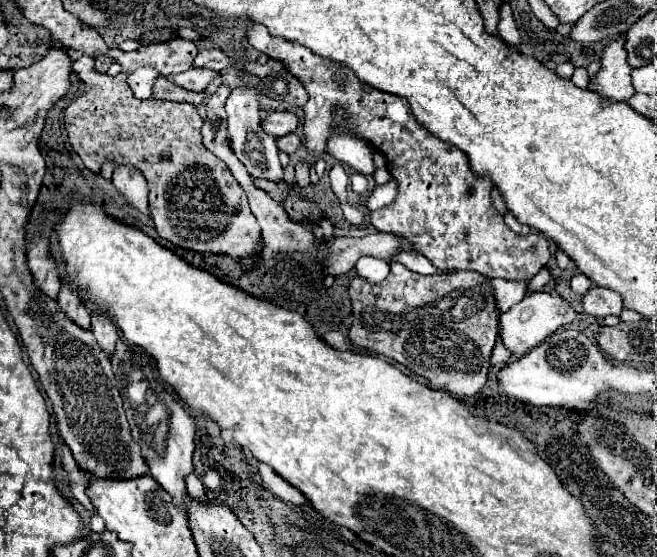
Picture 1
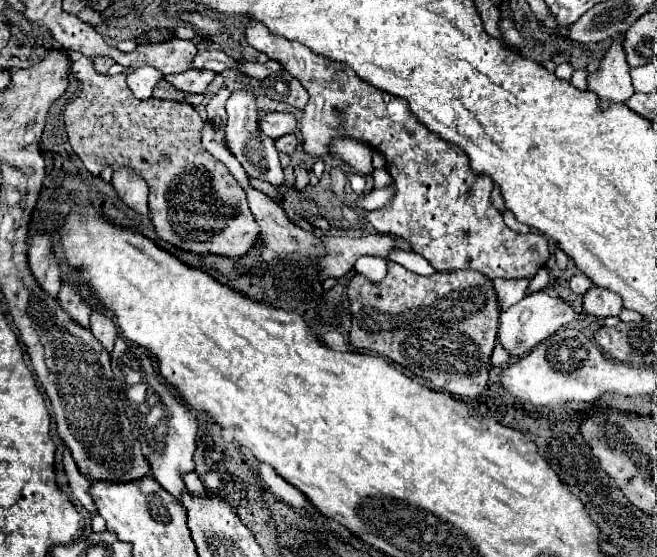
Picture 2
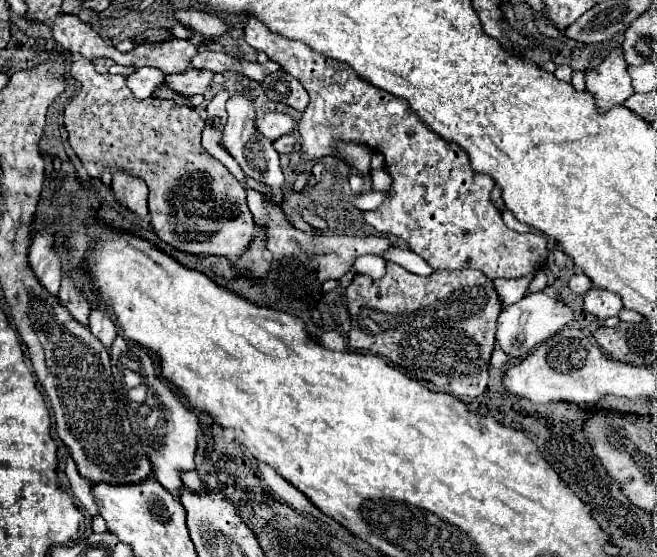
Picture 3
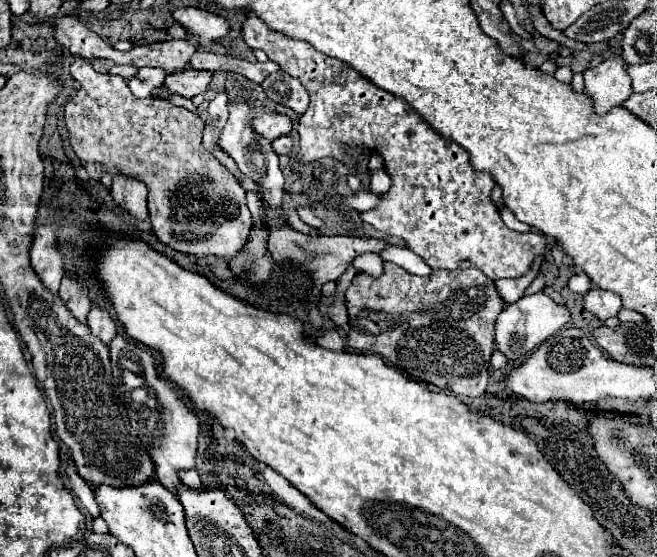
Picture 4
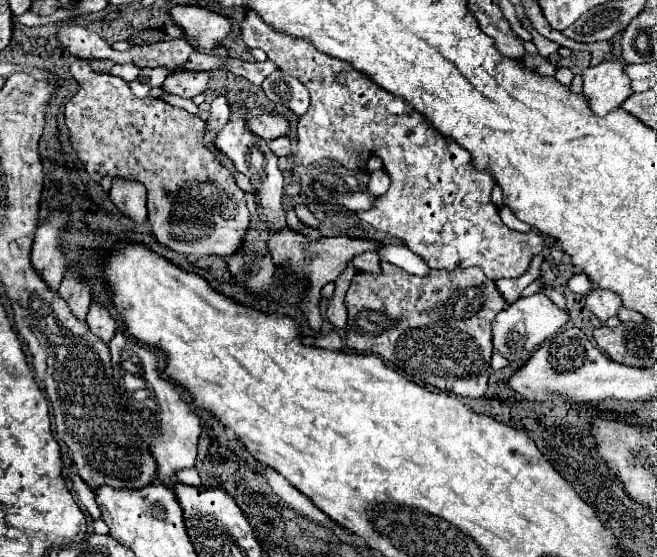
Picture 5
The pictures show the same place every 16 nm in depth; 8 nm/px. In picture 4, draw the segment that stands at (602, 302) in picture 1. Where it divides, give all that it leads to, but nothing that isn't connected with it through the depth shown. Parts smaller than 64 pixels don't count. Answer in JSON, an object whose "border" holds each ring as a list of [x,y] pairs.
{"border":[[[592,288],[586,296],[586,310],[590,310],[592,314],[596,314],[602,322],[608,320],[610,316],[616,316],[618,310],[622,308],[622,300],[618,294],[610,292],[610,290],[600,290],[600,288]]]}

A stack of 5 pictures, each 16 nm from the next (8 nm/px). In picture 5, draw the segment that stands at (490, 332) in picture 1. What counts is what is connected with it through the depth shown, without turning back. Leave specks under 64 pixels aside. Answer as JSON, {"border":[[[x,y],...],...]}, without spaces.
{"border":[[[382,262],[380,274],[356,272],[346,292],[348,308],[348,332],[346,346],[362,352],[370,350],[382,360],[394,364],[408,376],[438,388],[446,394],[464,398],[482,398],[486,394],[488,368],[492,356],[492,332],[490,324],[494,316],[508,306],[504,296],[498,292],[496,282],[484,276],[480,268],[468,270],[430,270],[426,276],[406,274],[402,268]]]}

